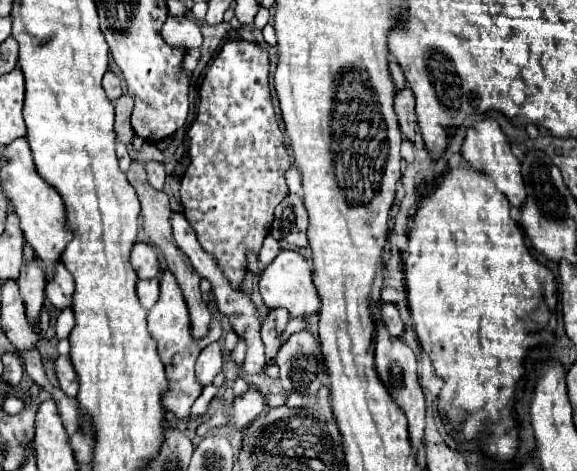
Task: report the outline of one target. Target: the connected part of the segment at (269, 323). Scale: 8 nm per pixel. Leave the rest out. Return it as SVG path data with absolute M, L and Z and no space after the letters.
M273 310L267 314L267 318L261 324L261 336L263 336L263 344L265 344L267 364L273 364L277 350L279 350L279 332L277 332L277 322L275 322Z

